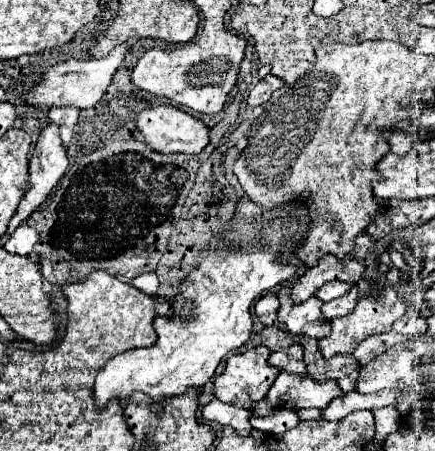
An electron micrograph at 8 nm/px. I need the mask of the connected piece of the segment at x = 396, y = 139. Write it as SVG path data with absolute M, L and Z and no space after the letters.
M393 131L389 135L389 145L391 145L391 151L397 153L397 155L407 155L415 143L415 135L409 133L409 131Z

